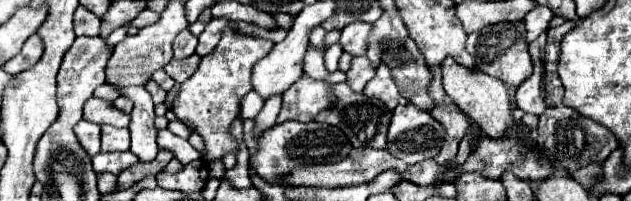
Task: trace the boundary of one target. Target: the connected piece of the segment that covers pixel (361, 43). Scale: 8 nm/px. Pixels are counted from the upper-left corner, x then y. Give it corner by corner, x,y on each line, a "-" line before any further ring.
353,21
343,27
341,37
339,37
339,45
343,51
347,51
351,55
365,55
369,33
371,33
371,25
365,25
361,21

